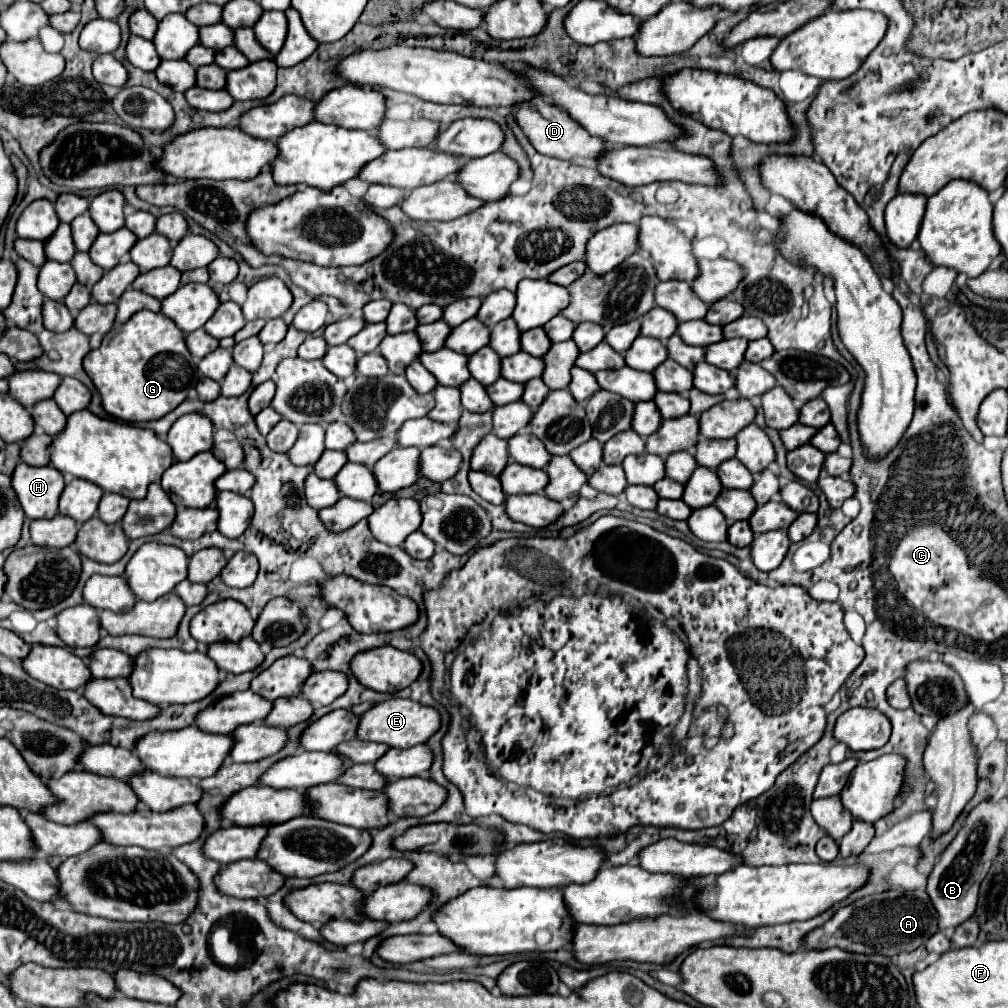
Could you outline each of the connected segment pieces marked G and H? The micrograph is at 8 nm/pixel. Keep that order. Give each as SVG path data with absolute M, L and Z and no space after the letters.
M140 311L124 325L114 327L102 345L84 357L84 369L94 381L104 409L126 423L160 419L176 409L194 383L196 367L184 333L162 313Z
M20 463L12 475L12 485L26 517L52 519L58 513L58 499L66 483L62 473L50 465L32 467Z

